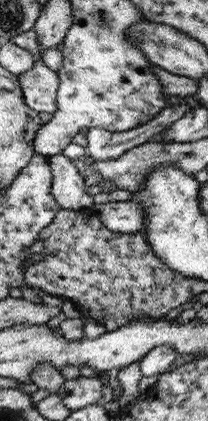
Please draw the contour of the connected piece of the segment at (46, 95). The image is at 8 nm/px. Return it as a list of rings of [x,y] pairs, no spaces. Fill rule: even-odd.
[[[38,59],[32,70],[20,75],[25,104],[38,113],[54,114],[57,107],[57,91],[61,78],[57,72],[48,68],[42,59]]]

